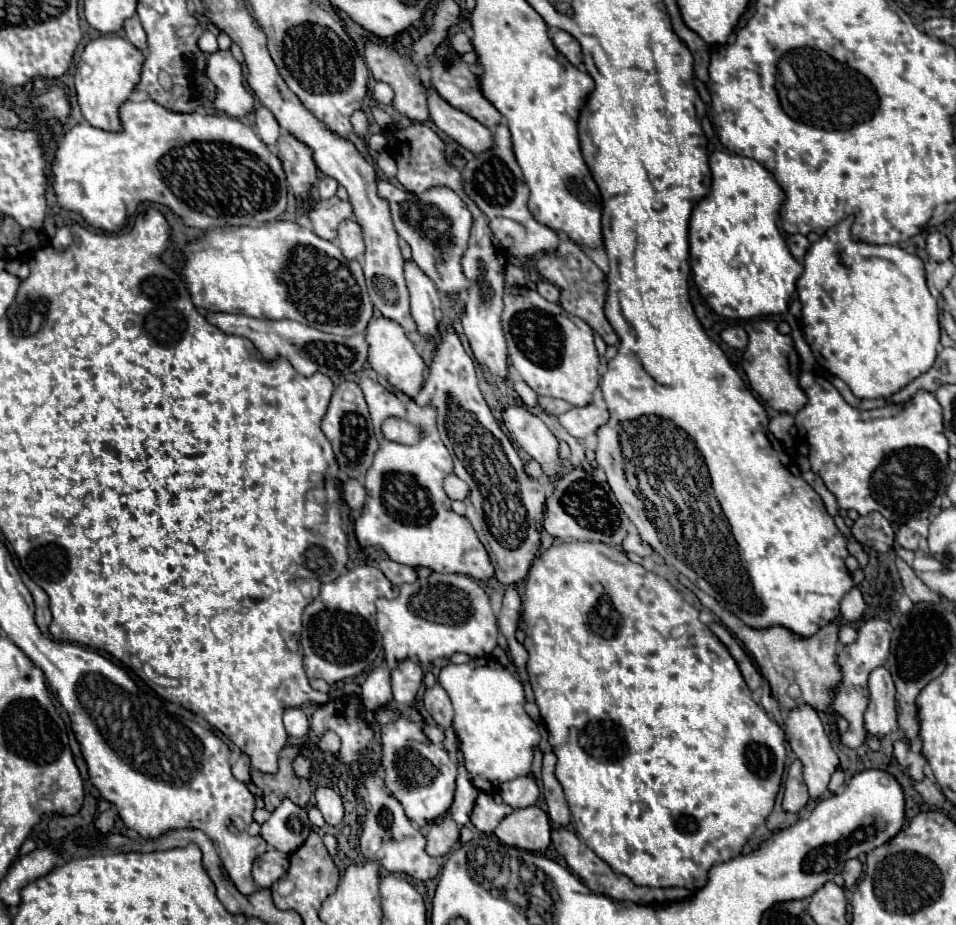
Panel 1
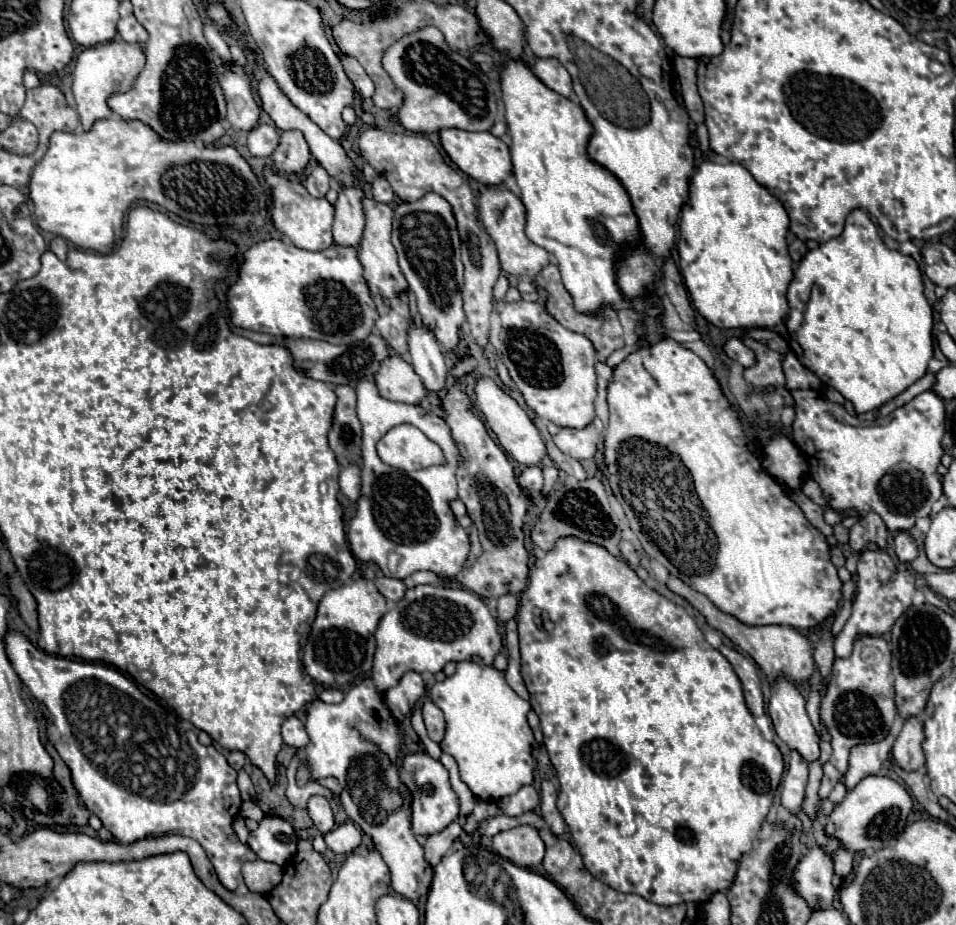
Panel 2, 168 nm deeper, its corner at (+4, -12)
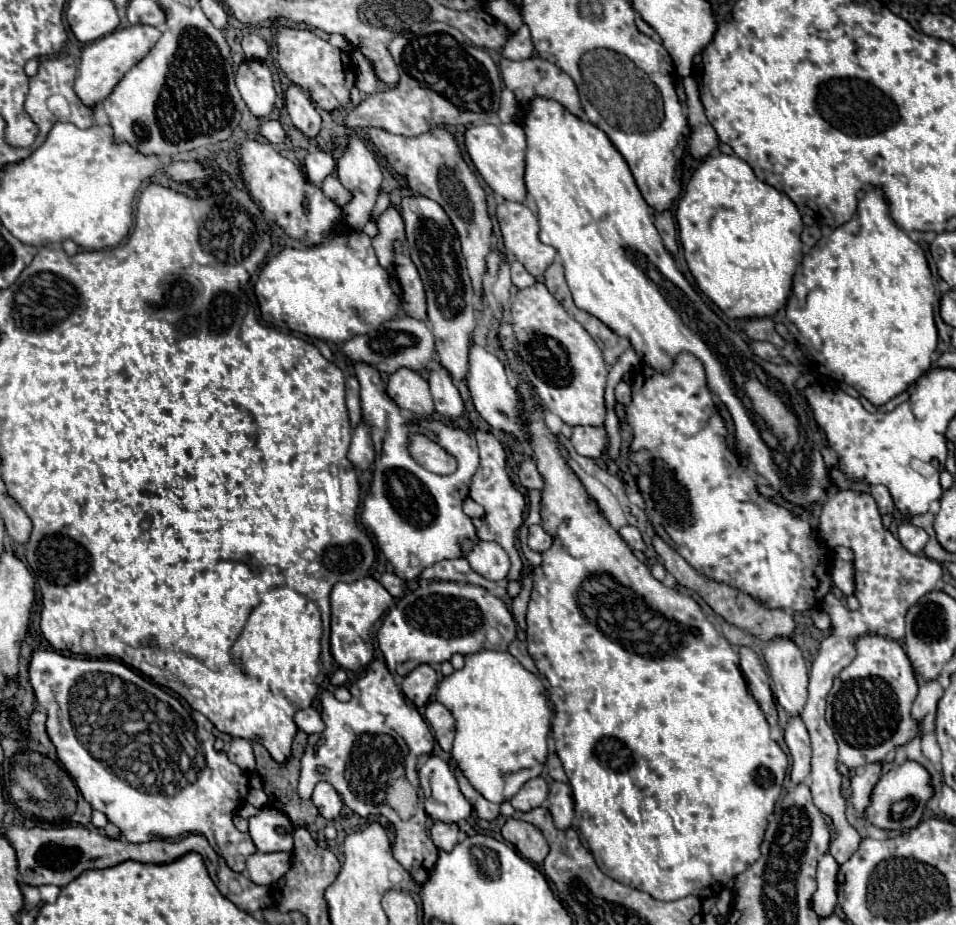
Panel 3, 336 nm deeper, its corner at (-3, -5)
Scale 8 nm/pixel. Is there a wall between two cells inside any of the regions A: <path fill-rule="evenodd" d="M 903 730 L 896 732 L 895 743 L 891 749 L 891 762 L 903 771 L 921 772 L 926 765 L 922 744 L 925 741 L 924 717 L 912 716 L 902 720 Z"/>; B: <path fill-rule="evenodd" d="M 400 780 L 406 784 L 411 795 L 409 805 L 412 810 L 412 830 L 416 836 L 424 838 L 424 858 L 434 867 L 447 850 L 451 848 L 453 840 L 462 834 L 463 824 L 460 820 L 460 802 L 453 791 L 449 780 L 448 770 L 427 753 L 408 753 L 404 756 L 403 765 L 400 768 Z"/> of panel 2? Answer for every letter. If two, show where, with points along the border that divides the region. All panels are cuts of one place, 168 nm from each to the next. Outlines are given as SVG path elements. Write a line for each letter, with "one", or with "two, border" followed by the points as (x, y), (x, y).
A: one
B: two, border (459, 820), (454, 820), (440, 831), (424, 838)

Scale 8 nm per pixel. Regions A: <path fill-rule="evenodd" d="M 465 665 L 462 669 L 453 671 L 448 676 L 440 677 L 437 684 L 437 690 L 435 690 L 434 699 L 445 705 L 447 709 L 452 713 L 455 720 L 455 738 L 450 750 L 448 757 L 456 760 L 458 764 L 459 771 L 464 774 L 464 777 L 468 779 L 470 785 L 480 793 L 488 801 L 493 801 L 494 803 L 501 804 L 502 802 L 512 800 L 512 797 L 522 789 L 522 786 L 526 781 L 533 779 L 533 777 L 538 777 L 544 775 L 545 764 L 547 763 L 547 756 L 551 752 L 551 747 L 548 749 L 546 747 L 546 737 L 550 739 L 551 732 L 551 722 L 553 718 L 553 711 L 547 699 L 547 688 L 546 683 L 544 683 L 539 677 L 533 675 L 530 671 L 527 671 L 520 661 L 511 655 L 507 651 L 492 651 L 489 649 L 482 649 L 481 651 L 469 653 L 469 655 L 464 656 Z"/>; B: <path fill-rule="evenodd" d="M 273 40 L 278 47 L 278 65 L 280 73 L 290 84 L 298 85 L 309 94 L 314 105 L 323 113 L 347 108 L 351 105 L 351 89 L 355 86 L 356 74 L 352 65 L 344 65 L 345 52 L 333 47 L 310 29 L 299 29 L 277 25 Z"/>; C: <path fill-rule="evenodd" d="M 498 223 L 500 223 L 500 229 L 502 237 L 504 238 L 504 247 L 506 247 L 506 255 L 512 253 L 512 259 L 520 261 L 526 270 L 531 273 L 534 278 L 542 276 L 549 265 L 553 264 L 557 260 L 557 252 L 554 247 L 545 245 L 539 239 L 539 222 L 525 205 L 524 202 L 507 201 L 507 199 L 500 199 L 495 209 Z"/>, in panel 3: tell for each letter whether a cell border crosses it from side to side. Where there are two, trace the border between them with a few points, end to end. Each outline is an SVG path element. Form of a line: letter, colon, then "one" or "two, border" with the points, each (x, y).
A: one
B: one
C: one

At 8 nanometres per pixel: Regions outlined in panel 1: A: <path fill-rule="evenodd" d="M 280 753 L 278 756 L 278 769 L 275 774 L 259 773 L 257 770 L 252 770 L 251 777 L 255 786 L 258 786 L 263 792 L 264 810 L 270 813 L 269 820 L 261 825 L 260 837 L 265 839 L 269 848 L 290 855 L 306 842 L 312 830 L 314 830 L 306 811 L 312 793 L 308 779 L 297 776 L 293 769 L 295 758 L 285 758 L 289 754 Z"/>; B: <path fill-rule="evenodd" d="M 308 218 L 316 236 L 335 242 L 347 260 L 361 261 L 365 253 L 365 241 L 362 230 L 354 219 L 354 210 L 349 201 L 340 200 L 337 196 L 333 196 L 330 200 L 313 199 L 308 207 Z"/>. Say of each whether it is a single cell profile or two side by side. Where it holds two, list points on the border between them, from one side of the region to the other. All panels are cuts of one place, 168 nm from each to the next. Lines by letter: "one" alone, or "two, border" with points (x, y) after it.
A: two, border (305, 809), (286, 797), (272, 813)
B: two, border (353, 219), (345, 219), (337, 227), (335, 241)

